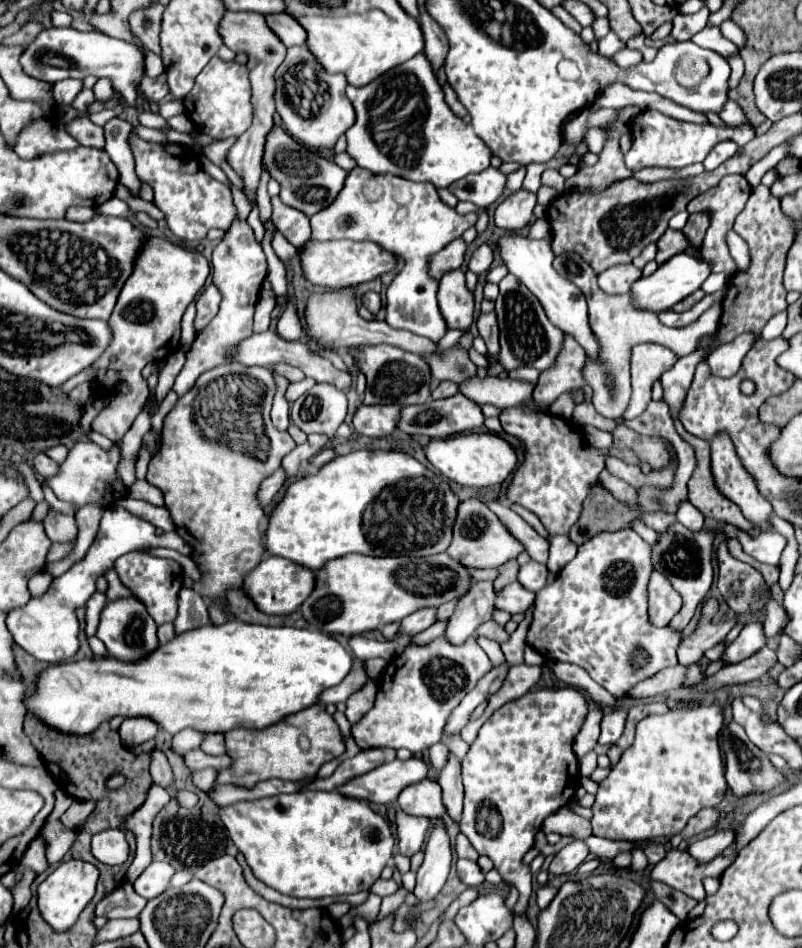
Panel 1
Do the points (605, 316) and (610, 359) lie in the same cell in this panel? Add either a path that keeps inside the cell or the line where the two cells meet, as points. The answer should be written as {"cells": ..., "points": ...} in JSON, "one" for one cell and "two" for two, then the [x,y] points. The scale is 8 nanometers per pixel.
{"cells":"one","points":[[611,338]]}

